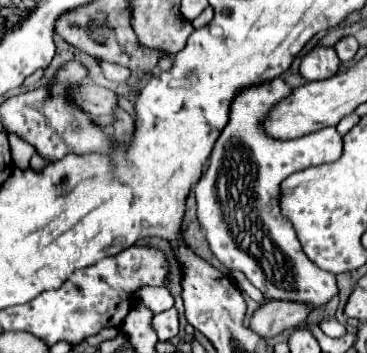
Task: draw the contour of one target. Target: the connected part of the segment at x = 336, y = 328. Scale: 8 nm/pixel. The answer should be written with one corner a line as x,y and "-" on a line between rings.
336,317
324,319
324,321
320,323
320,327
322,327
322,331
324,331
326,335
330,335
330,337
342,337
342,335
346,333
346,327
344,327

